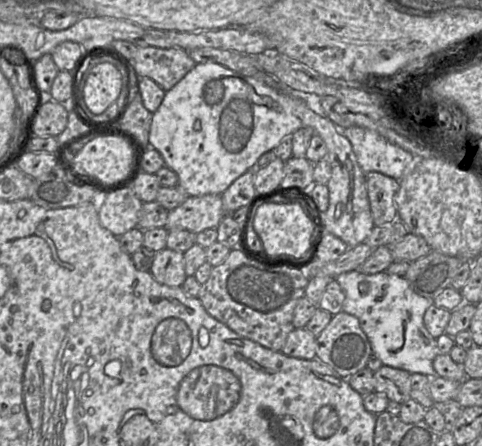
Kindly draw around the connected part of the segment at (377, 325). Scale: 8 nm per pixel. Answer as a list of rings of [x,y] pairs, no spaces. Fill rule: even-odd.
[[[360,270],[344,272],[337,277],[345,293],[342,311],[358,318],[360,327],[367,335],[373,354],[383,365],[421,373],[428,377],[438,376],[433,367],[433,360],[439,354],[436,339],[424,325],[424,314],[432,301],[418,295],[403,276],[385,271],[365,274]]]

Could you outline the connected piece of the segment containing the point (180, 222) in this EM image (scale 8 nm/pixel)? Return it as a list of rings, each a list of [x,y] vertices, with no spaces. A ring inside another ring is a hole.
[[[221,195],[187,196],[185,200],[168,212],[165,228],[168,230],[188,230],[198,234],[206,229],[217,228],[225,216]]]

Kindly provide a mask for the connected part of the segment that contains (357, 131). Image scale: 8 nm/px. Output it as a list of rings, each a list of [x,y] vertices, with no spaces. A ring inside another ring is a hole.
[[[352,126],[341,129],[341,134],[350,141],[364,173],[379,172],[401,180],[405,168],[412,162],[413,154],[390,143],[370,129]]]

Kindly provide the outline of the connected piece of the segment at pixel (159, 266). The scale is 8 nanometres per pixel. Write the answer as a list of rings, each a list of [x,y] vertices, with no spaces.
[[[169,248],[156,252],[149,272],[163,285],[181,287],[187,277],[184,269],[184,252]]]

